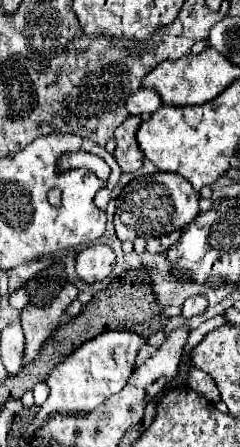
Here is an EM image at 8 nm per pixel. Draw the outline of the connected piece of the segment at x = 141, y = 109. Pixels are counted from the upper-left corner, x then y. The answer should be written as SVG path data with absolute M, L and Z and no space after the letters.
M140 88L136 94L130 96L130 100L126 102L126 108L130 114L152 114L162 106L162 100L158 100L158 92L154 92L152 88Z

